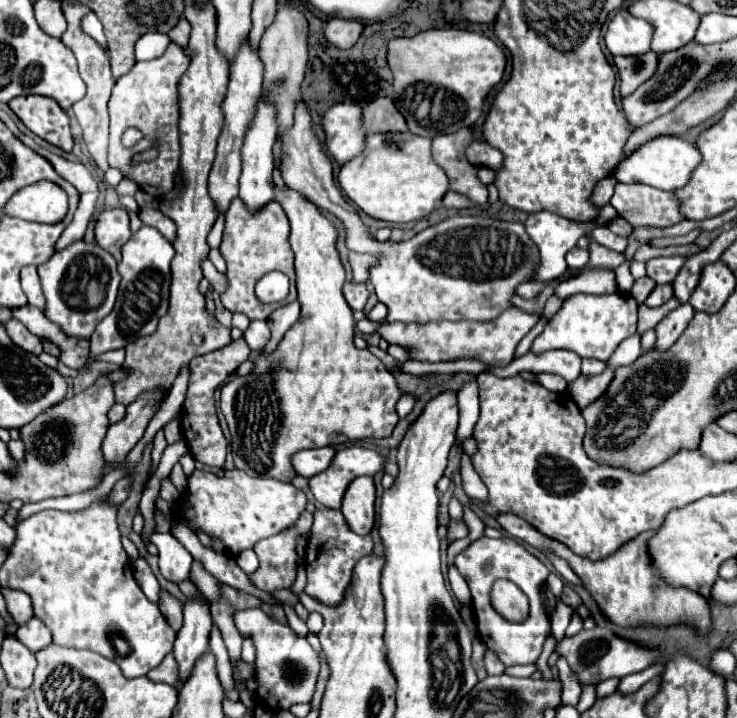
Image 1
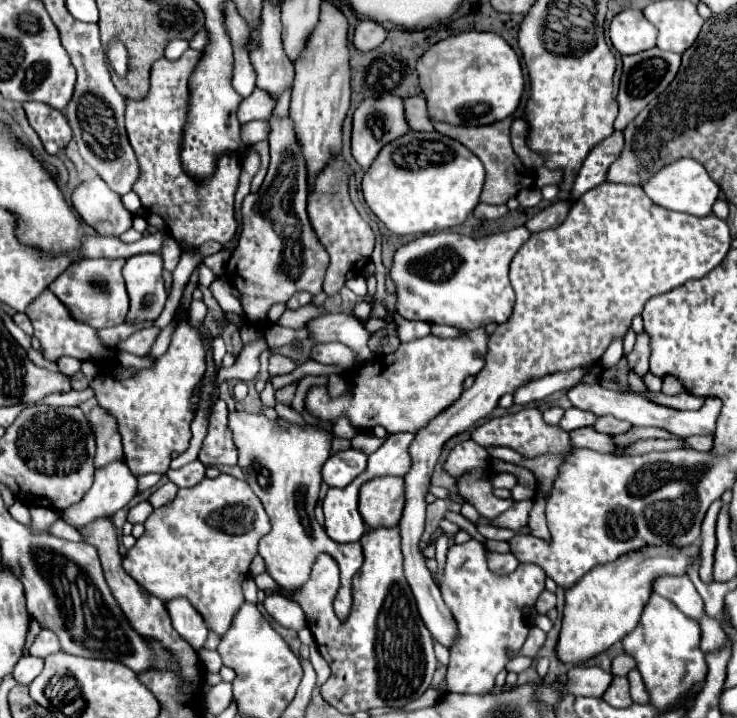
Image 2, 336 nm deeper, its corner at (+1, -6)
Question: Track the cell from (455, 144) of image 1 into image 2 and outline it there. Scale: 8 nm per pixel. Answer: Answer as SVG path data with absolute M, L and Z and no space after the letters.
M513 118L489 124L489 126L475 126L475 128L467 128L467 126L451 126L451 124L435 124L437 132L443 132L445 136L451 136L453 140L459 140L459 144L463 144L465 148L471 148L471 152L475 152L475 156L479 156L479 160L483 160L485 172L487 172L487 180L483 184L483 192L481 192L481 202L485 204L505 204L509 198L513 198L521 188L531 188L535 184L535 176L531 170L527 170L521 160L515 156L511 142L509 142L509 126L511 126Z

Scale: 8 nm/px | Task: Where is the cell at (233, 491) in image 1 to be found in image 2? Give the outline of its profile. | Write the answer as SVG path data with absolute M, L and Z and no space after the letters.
M219 474L213 480L205 478L193 488L181 488L173 502L153 510L153 514L145 522L145 534L123 558L123 568L149 594L165 602L177 596L187 598L197 608L197 612L201 612L207 628L223 636L231 628L235 612L239 612L239 608L245 602L241 584L245 576L249 576L249 564L257 554L257 544L267 532L269 532L269 516L261 500L255 496L255 492L251 492L249 484L245 480Z

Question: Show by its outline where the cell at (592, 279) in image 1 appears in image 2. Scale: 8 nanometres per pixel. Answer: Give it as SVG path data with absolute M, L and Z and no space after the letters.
M615 339L607 348L603 356L601 357L601 362L605 368L609 369L615 367L620 359L623 357L623 340Z

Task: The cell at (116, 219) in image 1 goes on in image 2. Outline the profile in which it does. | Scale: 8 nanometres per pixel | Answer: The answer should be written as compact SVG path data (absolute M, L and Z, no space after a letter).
M101 178L83 182L73 192L73 208L101 236L121 236L131 228L133 214L121 204L121 196Z

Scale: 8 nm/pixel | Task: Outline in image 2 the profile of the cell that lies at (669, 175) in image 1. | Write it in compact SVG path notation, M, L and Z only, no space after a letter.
M681 158L667 164L655 176L651 176L647 184L643 184L643 190L655 204L669 210L677 210L677 212L687 212L693 216L709 214L713 202L719 196L719 186L711 180L707 170L693 158Z

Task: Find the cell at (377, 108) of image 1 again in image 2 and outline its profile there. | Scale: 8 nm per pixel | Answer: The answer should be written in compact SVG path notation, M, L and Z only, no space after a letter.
M411 96L411 98L405 98L403 102L405 102L407 124L411 130L433 130L433 124L427 118L423 96Z

